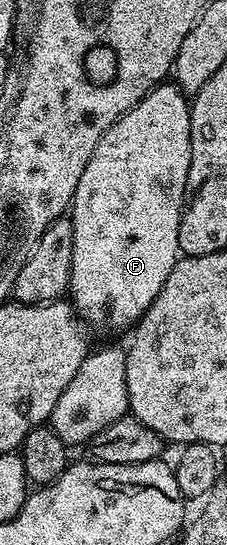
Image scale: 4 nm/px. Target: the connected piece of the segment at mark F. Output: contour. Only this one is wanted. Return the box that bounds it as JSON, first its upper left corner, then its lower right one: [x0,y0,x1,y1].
[69,83,191,330]

